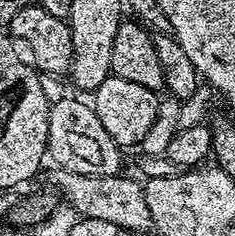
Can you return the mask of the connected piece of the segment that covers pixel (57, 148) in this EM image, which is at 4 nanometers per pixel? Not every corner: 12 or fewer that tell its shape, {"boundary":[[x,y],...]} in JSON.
{"boundary":[[49,105],[48,151],[68,173],[114,176],[123,151],[95,107]]}

